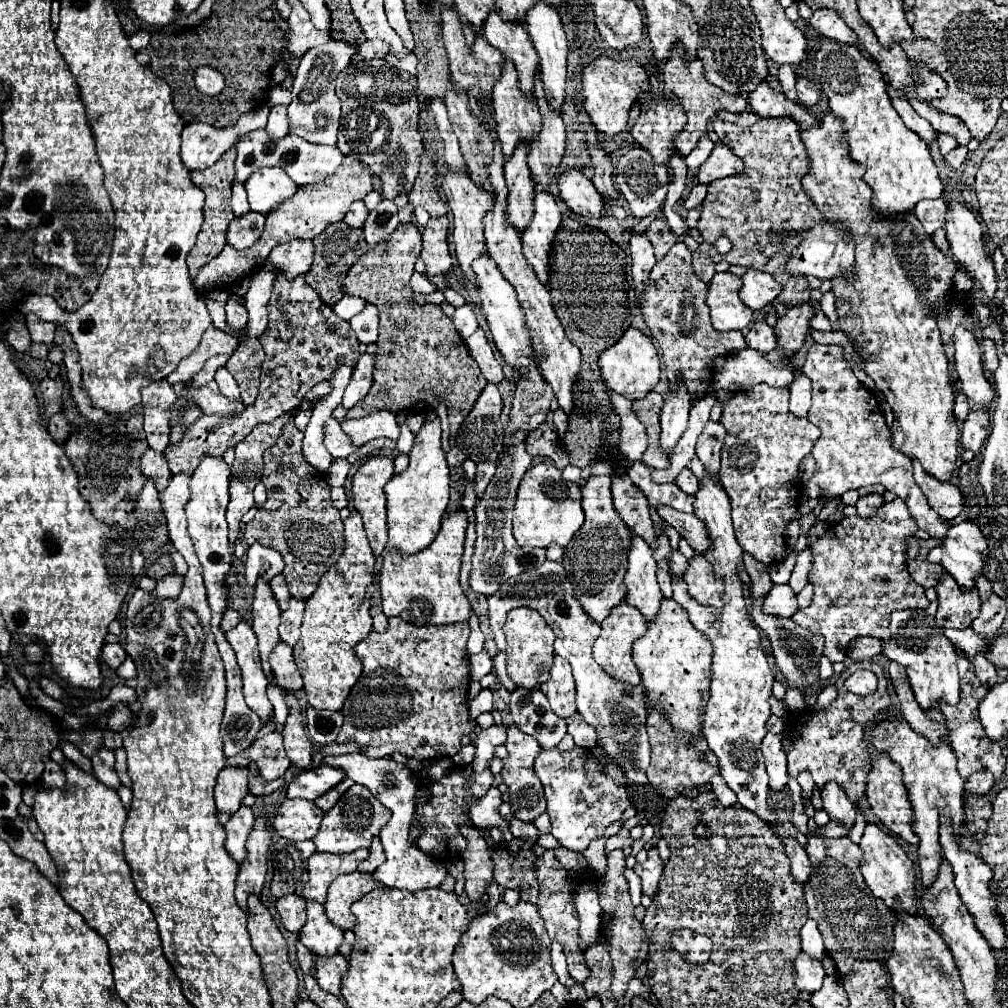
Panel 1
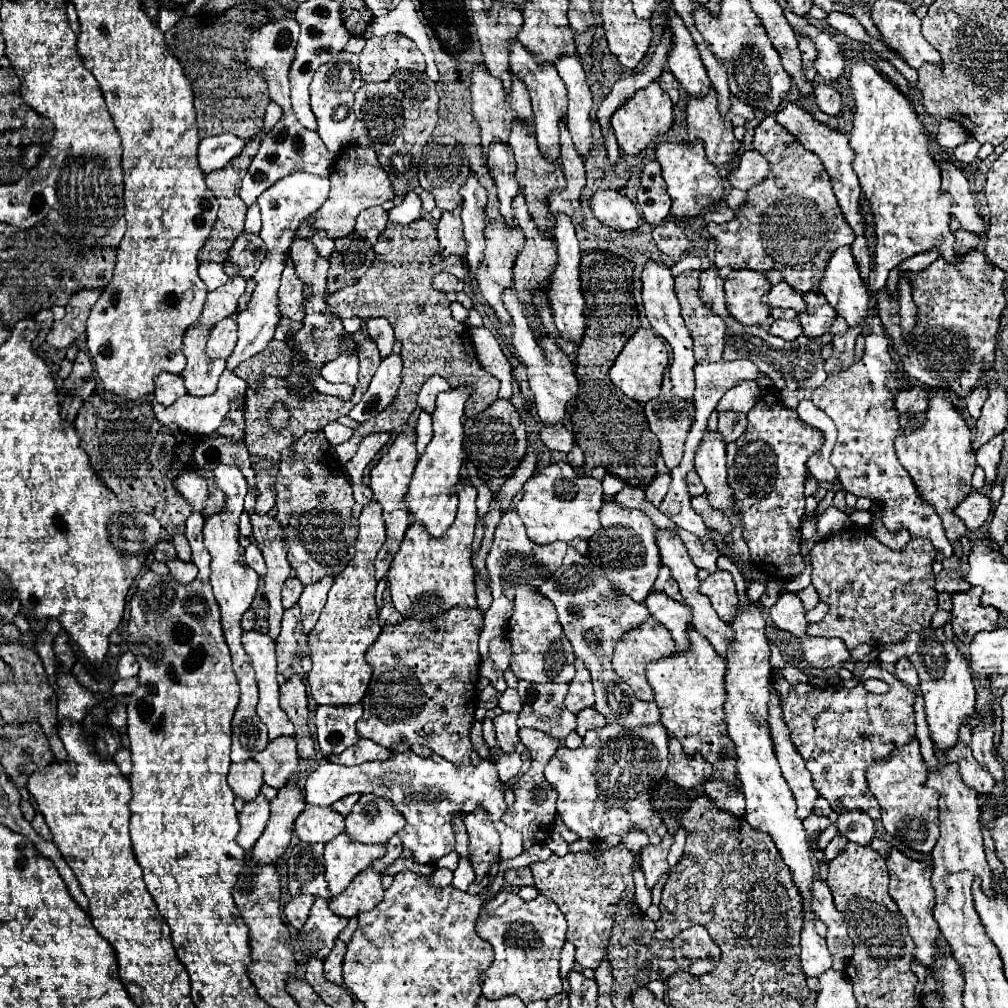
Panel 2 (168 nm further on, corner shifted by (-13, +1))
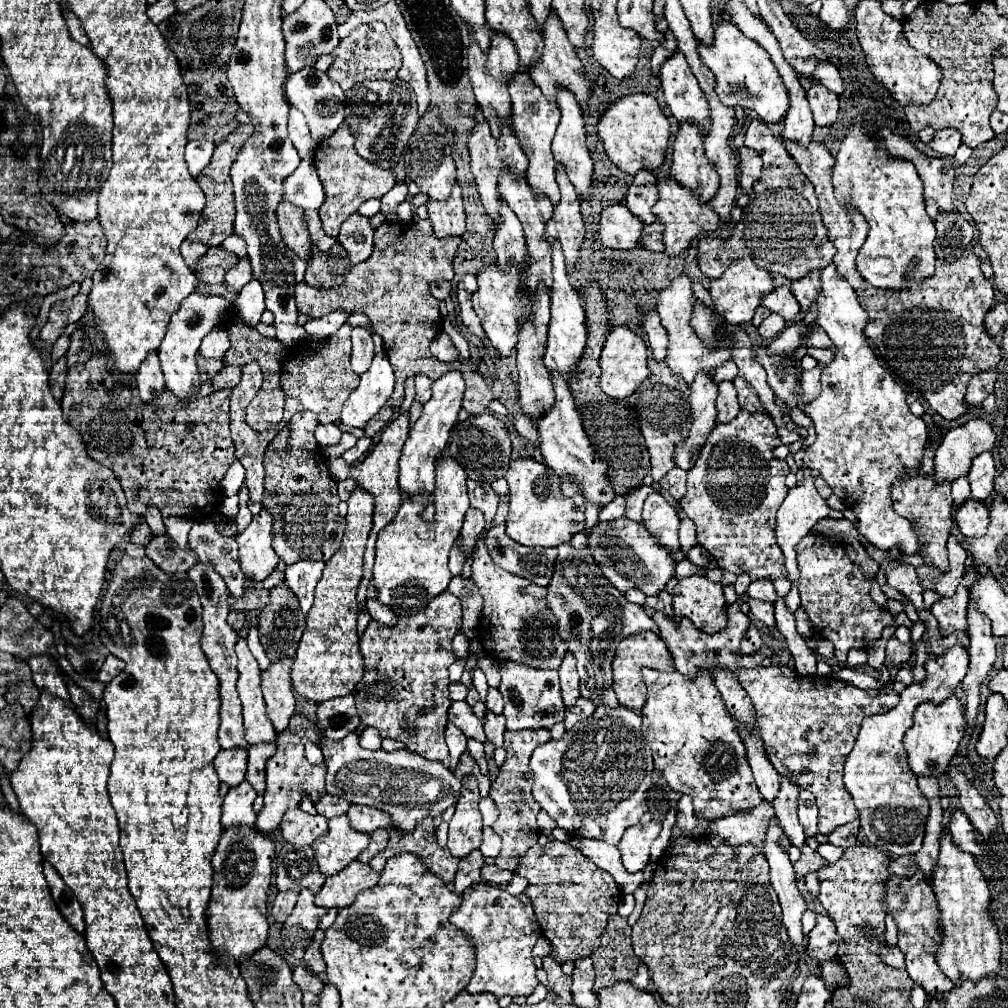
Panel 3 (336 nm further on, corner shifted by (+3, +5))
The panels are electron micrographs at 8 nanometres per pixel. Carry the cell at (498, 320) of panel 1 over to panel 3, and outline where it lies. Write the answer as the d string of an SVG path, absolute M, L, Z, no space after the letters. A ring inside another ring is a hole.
M550 374L552 378L552 384L554 384L554 392L556 392L556 400L554 400L554 406L548 408L548 412L540 414L538 418L538 442L540 442L540 452L546 460L546 464L558 474L558 476L566 476L564 478L564 484L562 484L562 492L564 496L574 496L582 490L584 498L594 502L594 504L608 504L610 500L614 500L614 488L612 484L608 482L608 476L606 476L606 464L594 454L592 450L592 444L582 428L582 420L580 420L580 414L576 412L574 408L574 398L570 394L570 388L568 388L568 382L564 376L558 376L558 374Z

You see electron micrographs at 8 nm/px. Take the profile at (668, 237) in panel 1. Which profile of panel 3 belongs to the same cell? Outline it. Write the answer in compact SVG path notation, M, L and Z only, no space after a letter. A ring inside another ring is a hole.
M652 222L648 226L644 226L640 244L650 250L650 252L664 252L664 240L662 240L662 224Z

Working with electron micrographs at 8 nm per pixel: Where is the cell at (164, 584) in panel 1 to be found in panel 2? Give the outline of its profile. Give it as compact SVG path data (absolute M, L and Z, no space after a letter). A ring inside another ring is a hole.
M174 558L174 560L168 560L166 564L170 568L170 574L182 584L188 584L188 582L192 582L196 578L198 568L192 562L182 562L180 558Z

